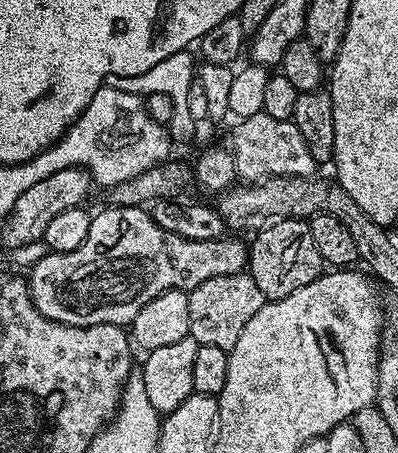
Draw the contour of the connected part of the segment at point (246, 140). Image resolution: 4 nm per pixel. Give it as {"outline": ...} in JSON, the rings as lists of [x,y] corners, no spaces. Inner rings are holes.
{"outline":[[[261,112],[242,118],[236,125],[239,126],[231,133],[229,148],[240,182],[258,183],[268,177],[310,177],[316,172],[313,155],[309,155],[309,147],[305,147],[305,139],[301,139],[301,131],[292,121],[273,119],[273,115]]]}

